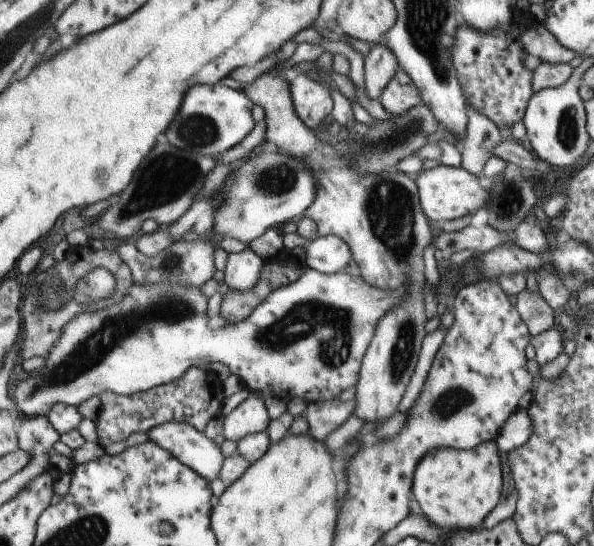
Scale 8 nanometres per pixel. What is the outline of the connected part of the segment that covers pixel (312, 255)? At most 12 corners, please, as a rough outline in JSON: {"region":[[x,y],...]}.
{"region":[[337,235],[303,247],[305,266],[325,274],[343,271],[353,259]]}

